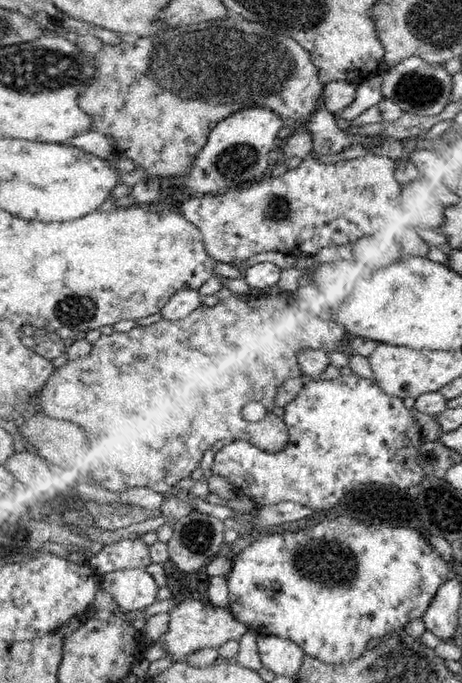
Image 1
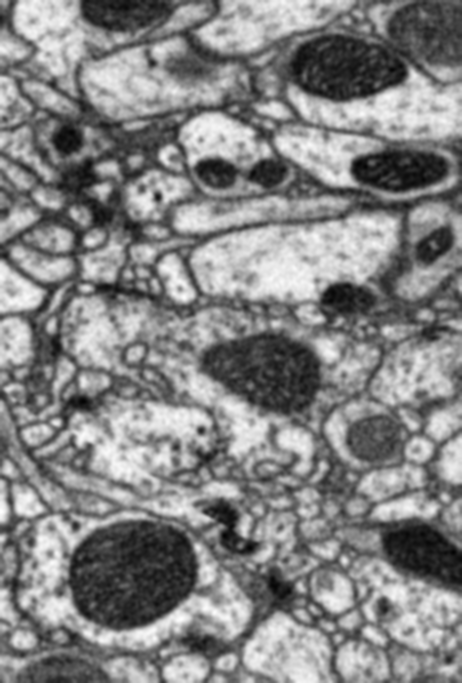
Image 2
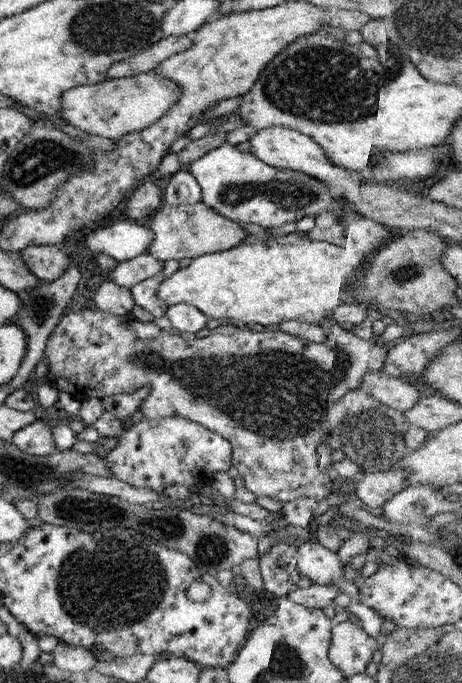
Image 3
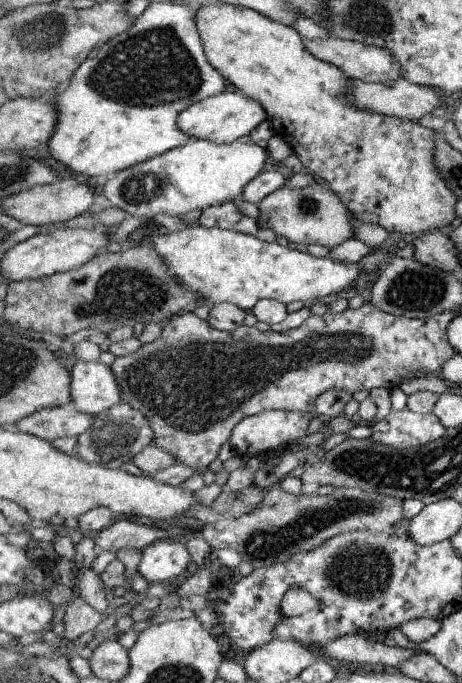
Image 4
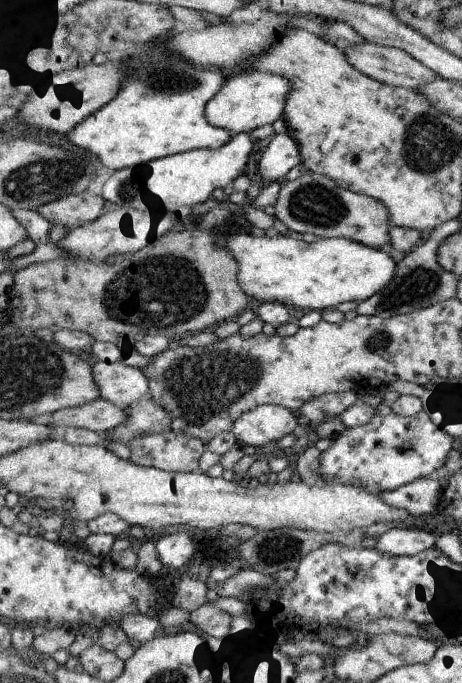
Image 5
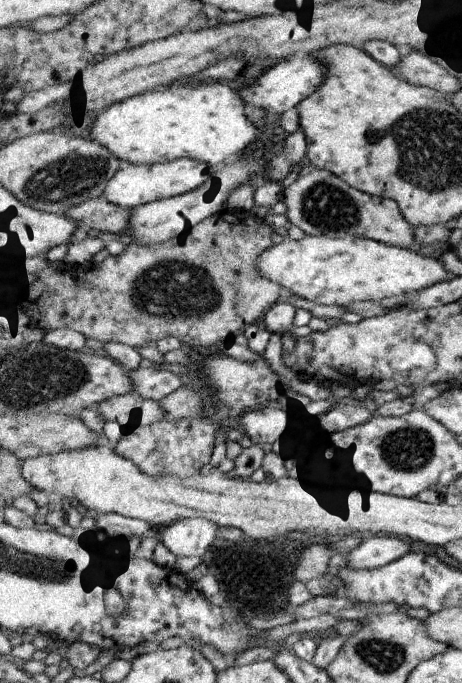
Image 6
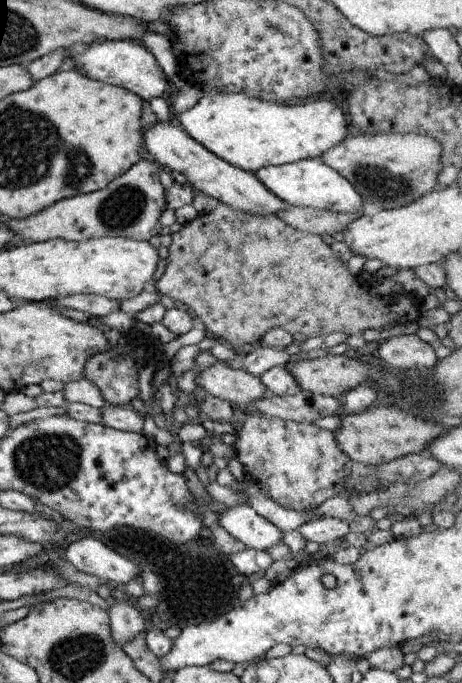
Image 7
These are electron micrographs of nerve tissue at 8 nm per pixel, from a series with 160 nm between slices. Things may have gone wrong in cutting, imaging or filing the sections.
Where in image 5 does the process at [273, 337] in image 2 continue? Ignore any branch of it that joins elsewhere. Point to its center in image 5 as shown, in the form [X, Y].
[204, 389]

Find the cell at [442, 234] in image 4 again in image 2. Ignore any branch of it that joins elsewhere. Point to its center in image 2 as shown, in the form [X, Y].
[56, 238]

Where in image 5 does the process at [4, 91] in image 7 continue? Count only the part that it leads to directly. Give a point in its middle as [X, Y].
[393, 67]

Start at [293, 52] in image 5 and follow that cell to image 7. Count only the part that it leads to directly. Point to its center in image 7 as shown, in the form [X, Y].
[67, 136]

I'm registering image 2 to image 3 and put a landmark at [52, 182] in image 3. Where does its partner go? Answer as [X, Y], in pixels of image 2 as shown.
[41, 161]

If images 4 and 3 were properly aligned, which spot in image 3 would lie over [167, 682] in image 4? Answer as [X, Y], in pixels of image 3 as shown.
[296, 669]

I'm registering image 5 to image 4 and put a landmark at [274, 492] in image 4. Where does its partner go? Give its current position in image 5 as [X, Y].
[274, 492]

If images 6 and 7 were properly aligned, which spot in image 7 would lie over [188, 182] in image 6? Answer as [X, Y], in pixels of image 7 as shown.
[273, 182]

